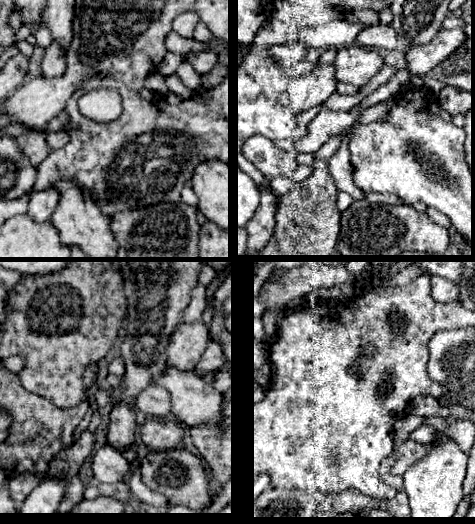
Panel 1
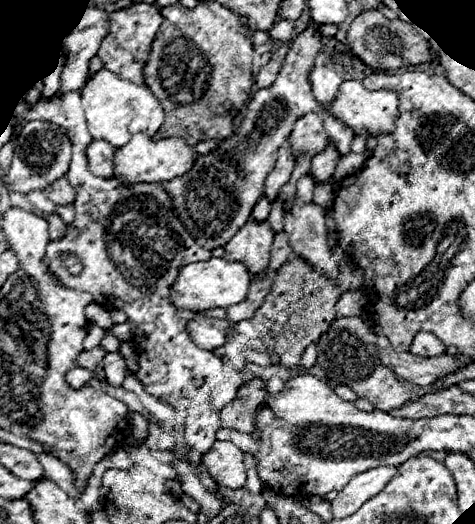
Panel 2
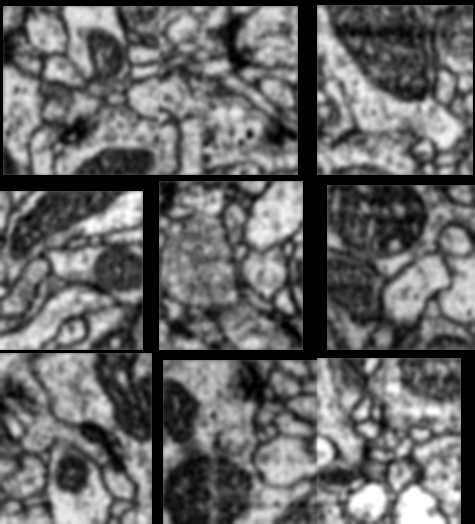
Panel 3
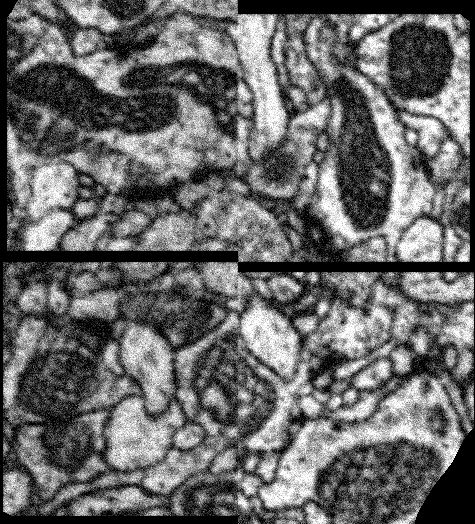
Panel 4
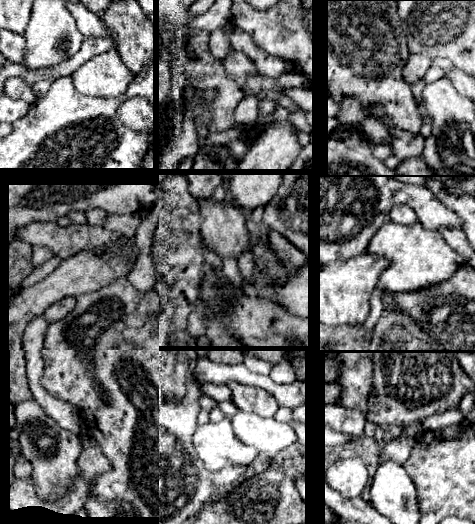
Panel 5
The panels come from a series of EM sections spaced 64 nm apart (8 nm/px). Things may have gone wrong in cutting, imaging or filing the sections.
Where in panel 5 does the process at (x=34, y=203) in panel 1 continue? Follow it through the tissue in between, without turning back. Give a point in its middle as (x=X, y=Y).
(x=402, y=214)

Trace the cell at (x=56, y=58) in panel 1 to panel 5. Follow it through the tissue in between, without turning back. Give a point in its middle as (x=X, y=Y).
(x=417, y=67)

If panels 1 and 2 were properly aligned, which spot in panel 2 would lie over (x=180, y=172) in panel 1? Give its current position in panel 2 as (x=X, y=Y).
(x=173, y=269)

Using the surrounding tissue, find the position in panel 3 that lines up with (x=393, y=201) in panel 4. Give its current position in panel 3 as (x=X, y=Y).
(x=123, y=141)

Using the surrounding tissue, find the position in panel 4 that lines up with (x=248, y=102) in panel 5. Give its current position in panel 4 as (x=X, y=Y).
(x=343, y=361)

